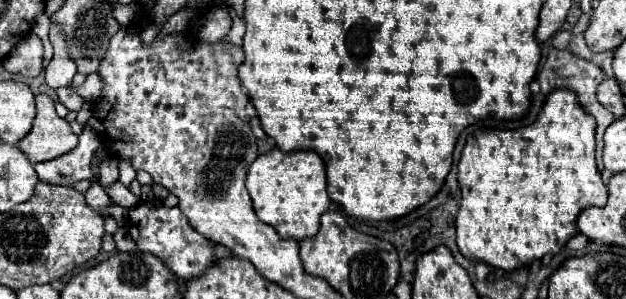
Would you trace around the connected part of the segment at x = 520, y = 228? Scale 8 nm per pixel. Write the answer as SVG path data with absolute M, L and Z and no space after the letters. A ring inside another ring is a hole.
M552 89L532 125L512 131L490 129L470 134L458 165L462 201L456 215L456 241L462 255L508 273L520 265L530 265L534 259L542 259L546 253L556 255L566 241L576 235L578 213L586 207L606 203L606 185L594 159L594 129L596 121L580 107L576 91Z

